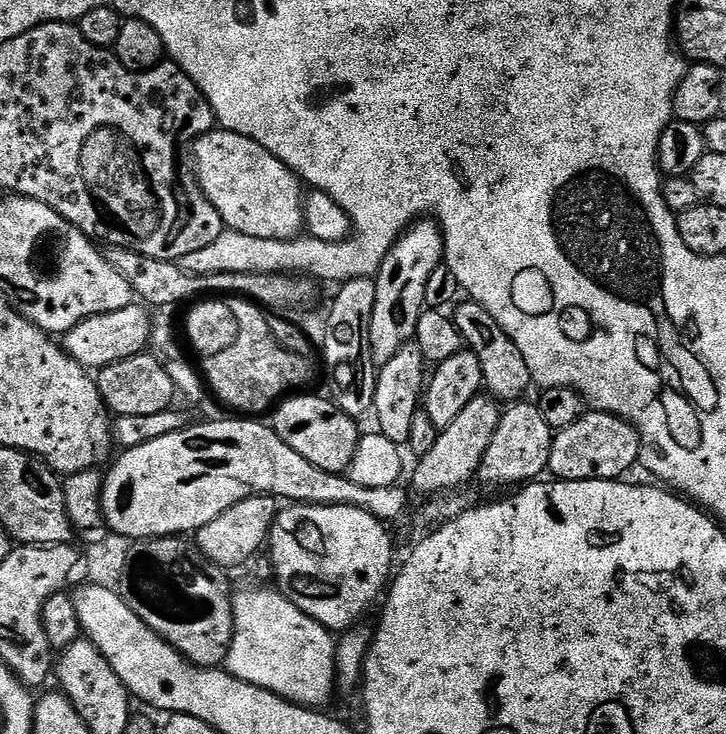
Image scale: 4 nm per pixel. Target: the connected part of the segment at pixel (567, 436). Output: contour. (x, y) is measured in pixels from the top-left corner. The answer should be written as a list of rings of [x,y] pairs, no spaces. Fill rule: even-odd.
[[[585,411],[570,426],[553,435],[548,472],[555,479],[570,482],[587,480],[620,480],[640,459],[638,433],[628,421],[609,412]]]

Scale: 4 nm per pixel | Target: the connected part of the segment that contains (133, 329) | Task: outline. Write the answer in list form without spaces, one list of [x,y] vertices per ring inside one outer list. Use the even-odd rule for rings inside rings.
[[[133,302],[127,304],[122,310],[114,310],[106,314],[98,314],[78,322],[70,331],[63,333],[62,347],[70,354],[83,368],[89,370],[99,370],[110,366],[114,362],[122,362],[131,356],[139,356],[149,347],[152,338],[152,318],[147,307]]]

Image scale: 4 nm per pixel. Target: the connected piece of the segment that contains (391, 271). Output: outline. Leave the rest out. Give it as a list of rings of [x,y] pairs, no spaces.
[[[424,218],[405,228],[376,271],[374,310],[370,318],[372,363],[385,364],[416,335],[416,327],[425,307],[426,278],[444,259],[444,235],[440,225]]]

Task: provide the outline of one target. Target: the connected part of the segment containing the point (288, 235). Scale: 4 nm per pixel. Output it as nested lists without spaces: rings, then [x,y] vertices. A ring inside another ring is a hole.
[[[210,131],[194,145],[194,171],[209,203],[231,231],[257,242],[294,240],[301,235],[304,226],[302,181],[274,158],[270,150],[258,146],[258,142],[242,134]]]

